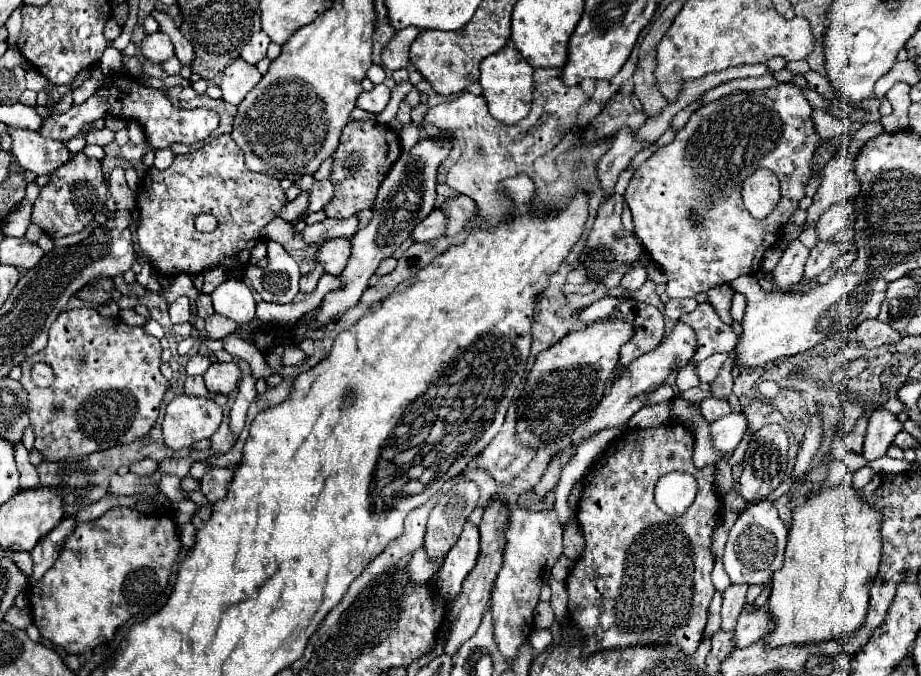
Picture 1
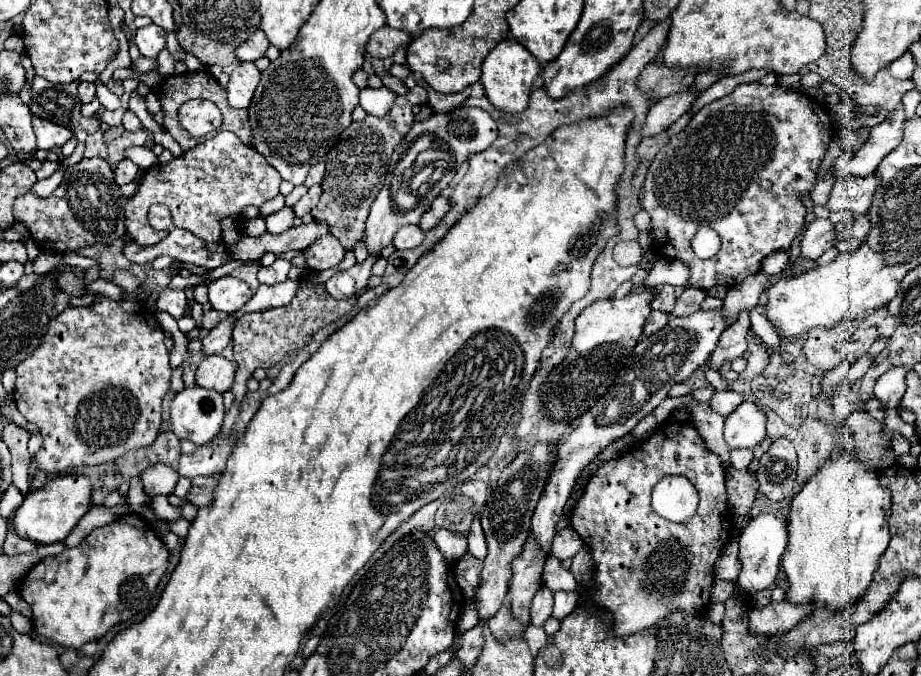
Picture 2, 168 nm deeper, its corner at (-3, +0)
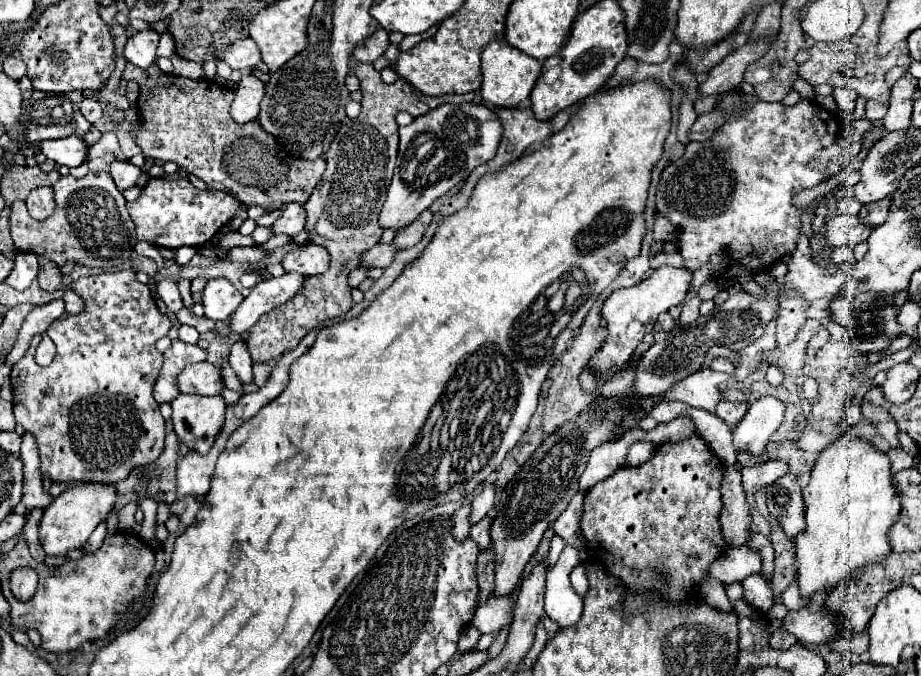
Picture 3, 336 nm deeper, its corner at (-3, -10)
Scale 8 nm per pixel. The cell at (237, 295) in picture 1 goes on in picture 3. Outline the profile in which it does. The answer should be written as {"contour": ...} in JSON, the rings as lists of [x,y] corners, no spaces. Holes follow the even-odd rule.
{"contour":[[[223,277],[209,279],[203,289],[205,317],[213,321],[227,321],[227,317],[239,307],[243,295]]]}

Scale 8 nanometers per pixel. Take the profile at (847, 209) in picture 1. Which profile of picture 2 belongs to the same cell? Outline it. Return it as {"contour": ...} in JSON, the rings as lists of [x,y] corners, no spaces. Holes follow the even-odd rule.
{"contour":[[[873,175],[857,179],[839,179],[831,189],[831,199],[827,203],[829,211],[851,211],[857,215],[867,213],[871,197],[879,185]]]}

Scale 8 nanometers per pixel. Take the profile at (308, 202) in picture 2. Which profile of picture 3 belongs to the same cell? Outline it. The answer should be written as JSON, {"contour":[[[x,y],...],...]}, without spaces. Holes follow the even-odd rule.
{"contour":[[[293,203],[293,205],[287,205],[283,215],[271,225],[271,231],[273,235],[295,237],[299,231],[303,231],[303,227],[305,227],[305,209]]]}

